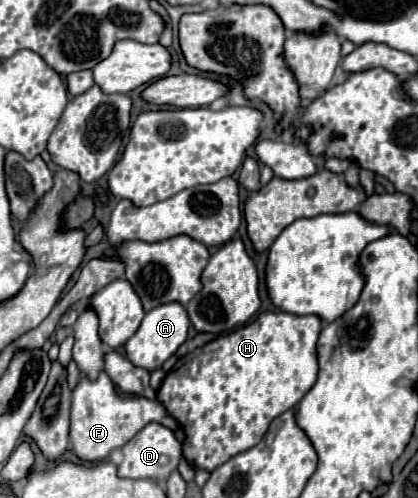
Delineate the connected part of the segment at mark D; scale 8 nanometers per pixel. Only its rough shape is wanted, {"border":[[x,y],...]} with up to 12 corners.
{"border":[[164,424],[144,426],[122,448],[120,478],[162,482],[182,458]]}

